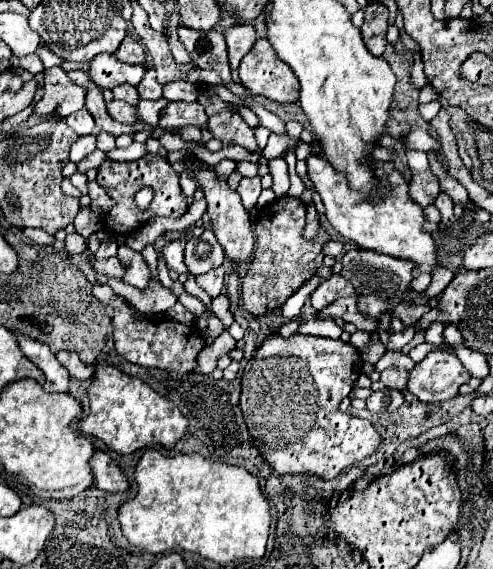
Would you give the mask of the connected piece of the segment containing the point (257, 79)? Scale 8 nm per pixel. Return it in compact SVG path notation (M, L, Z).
M259 38L241 60L239 78L253 94L261 94L275 102L297 102L297 76L277 56L267 38Z

